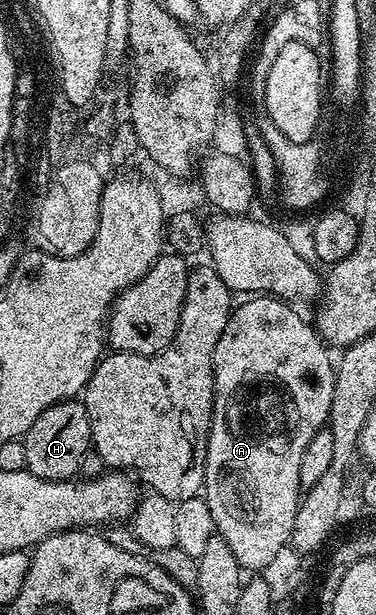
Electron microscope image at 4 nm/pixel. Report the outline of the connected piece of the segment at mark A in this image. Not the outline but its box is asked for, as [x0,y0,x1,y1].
[201,294,336,574]

